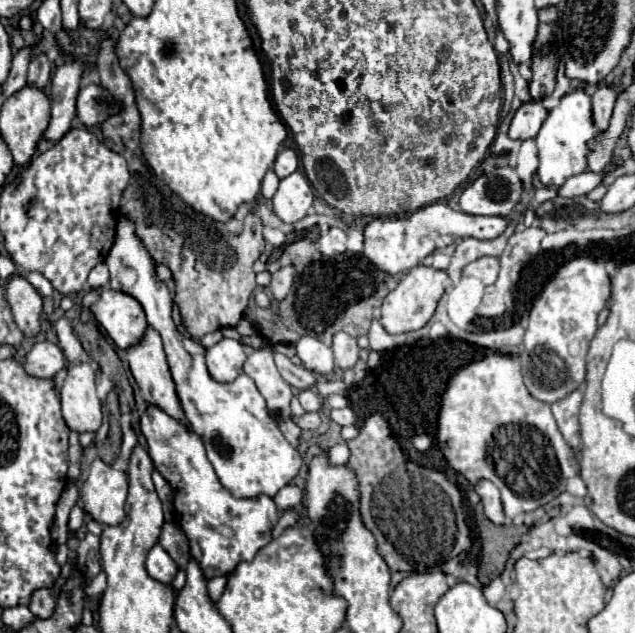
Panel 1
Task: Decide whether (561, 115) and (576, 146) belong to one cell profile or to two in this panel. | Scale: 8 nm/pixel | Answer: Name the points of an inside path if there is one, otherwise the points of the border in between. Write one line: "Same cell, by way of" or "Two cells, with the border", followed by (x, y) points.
Same cell, by way of (572, 131)

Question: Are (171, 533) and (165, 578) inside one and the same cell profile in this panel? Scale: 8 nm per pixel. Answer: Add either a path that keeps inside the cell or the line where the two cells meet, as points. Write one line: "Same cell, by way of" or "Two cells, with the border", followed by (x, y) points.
Two cells, with the border (158, 543), (168, 552), (170, 558), (178, 565), (179, 570)

